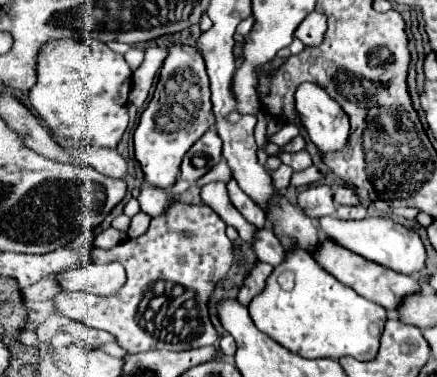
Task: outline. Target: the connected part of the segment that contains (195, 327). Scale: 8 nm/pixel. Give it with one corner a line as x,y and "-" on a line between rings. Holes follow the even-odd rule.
177,203
165,217
151,219
147,233
141,237
125,239
107,251
93,249
91,255
95,263
121,261
127,271
125,289
109,299
89,293
61,293
55,305
63,315
67,311
65,317
113,333
127,353
145,353
153,349
187,351
217,341
219,335
209,319
207,303
217,283
227,277
233,255
231,241
225,235
225,223
209,205
-
185,231
191,231
193,239
185,239
-
159,283
165,283
167,289
157,295
155,287
159,287

